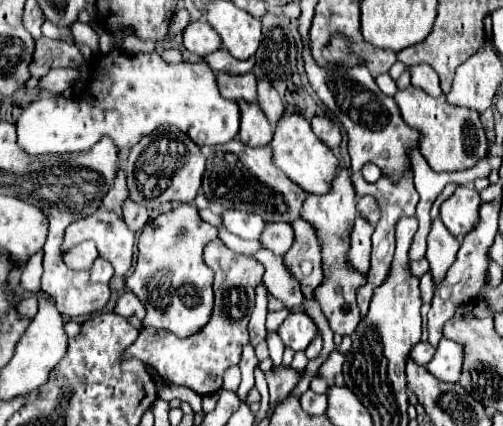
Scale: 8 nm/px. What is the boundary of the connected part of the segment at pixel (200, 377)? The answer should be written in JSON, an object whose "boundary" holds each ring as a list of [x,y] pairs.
{"boundary":[[[219,238],[205,246],[203,260],[215,274],[215,306],[207,326],[203,326],[197,334],[189,338],[177,338],[167,330],[143,328],[139,332],[139,338],[127,348],[125,354],[125,358],[137,358],[153,366],[163,376],[163,380],[175,386],[191,388],[199,396],[219,392],[223,372],[229,366],[239,364],[241,350],[245,344],[249,344],[247,324],[255,304],[255,286],[261,284],[263,278],[263,266],[257,260],[235,254]]]}

